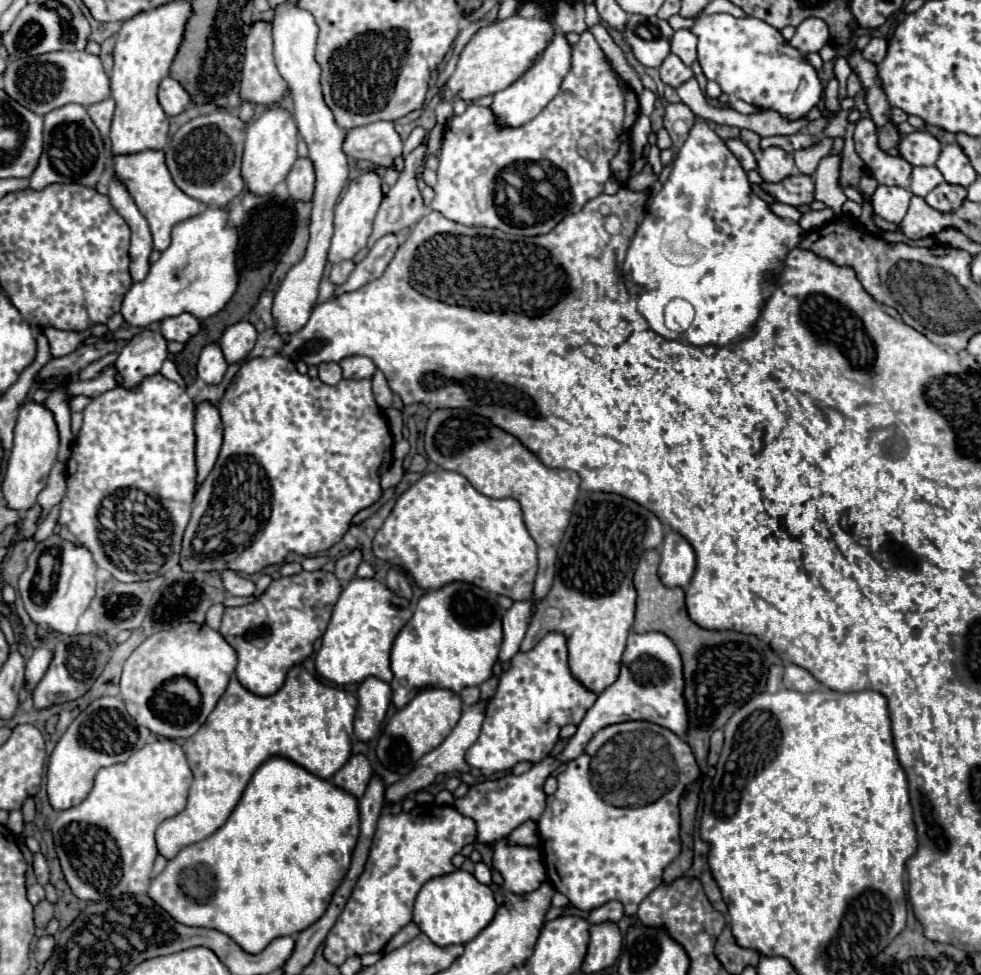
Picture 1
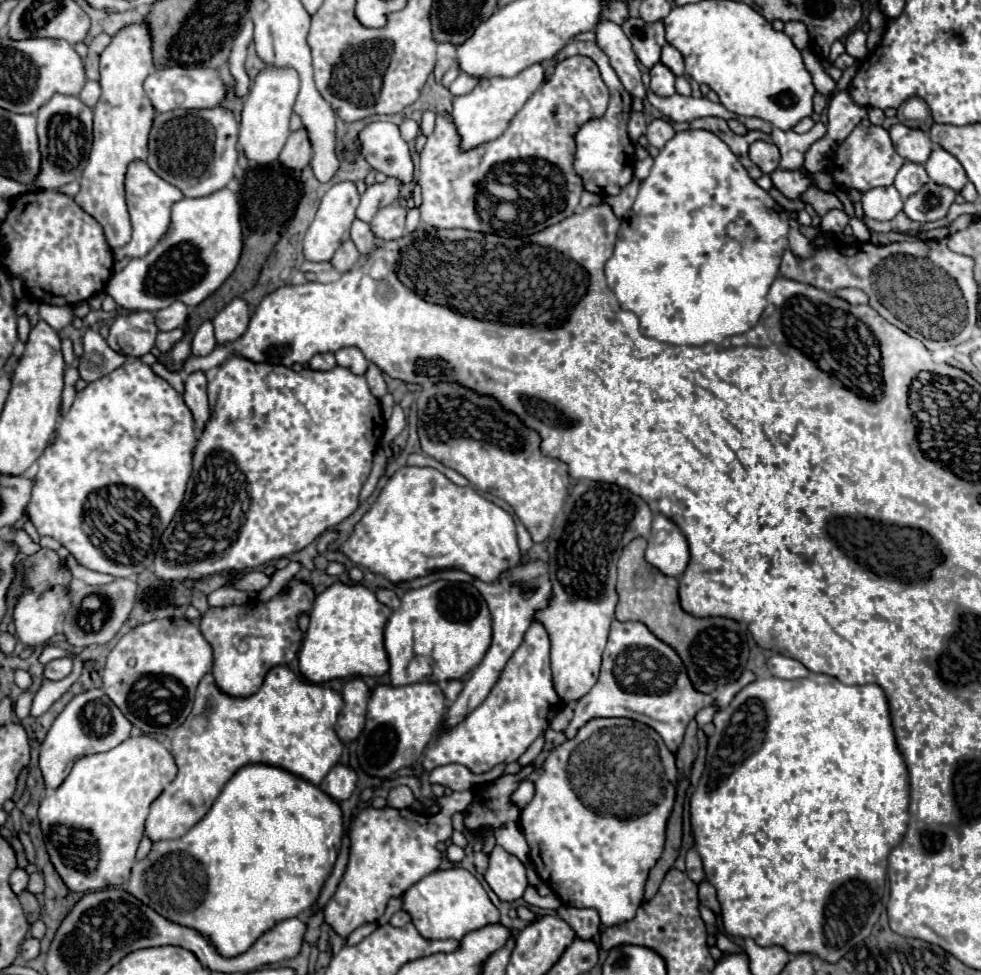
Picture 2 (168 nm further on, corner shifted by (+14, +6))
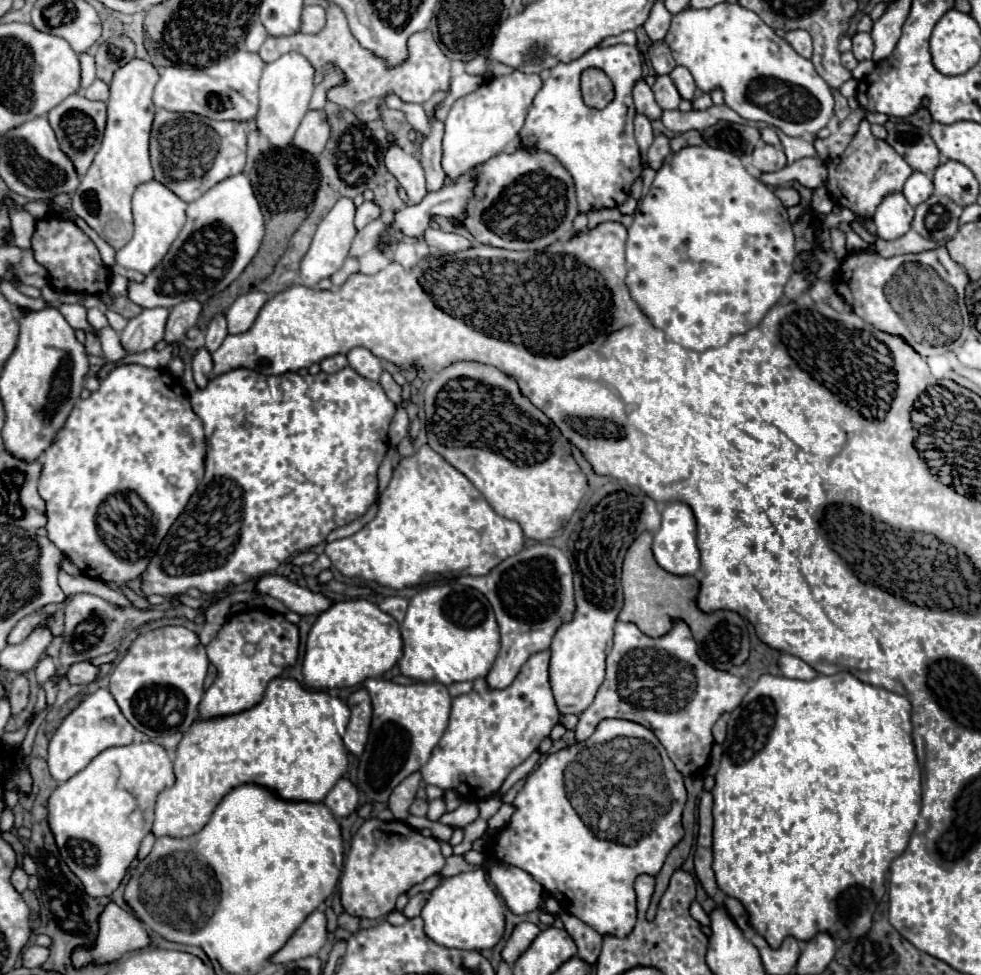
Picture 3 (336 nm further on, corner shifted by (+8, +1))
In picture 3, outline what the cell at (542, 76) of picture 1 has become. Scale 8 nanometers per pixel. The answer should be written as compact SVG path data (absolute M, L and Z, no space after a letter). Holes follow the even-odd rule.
M514 71L504 77L490 77L474 93L460 97L450 107L450 113L444 121L446 125L444 143L442 143L444 173L450 177L458 177L462 173L468 173L474 165L480 165L490 157L510 149L518 139L526 113L540 87L542 87L540 75L526 75Z

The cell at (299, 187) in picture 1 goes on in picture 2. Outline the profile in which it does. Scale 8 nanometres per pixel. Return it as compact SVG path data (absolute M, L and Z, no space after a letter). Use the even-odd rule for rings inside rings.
M306 128L290 132L288 142L280 152L280 162L286 168L292 168L292 170L300 172L304 166L308 166L310 158L312 158L312 144L308 140Z

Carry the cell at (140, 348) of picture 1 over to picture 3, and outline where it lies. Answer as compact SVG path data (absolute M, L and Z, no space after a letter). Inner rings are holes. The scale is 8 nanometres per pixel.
M144 309L132 317L120 335L120 343L126 353L142 353L154 349L164 339L164 325L168 319L166 309Z

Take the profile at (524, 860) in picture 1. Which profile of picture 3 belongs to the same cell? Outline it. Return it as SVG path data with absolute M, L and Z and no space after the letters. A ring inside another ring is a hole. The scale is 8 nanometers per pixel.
M496 863L490 867L488 875L512 913L524 915L542 905L542 885L520 867Z

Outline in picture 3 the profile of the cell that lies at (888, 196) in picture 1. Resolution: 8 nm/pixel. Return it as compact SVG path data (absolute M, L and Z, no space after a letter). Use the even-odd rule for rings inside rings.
M888 193L874 213L878 237L892 241L902 237L910 229L914 207L904 199L902 193Z

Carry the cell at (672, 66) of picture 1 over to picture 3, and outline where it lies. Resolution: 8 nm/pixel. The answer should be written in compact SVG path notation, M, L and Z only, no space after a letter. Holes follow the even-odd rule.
M668 75L656 77L656 83L654 83L652 91L654 91L656 101L662 109L678 109L678 103L682 101L682 97L680 97L674 81Z

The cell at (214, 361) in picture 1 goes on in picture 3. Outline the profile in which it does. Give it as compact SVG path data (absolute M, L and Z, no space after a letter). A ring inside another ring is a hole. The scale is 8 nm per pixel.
M216 315L210 321L208 329L206 329L206 343L204 343L206 351L214 353L222 345L222 341L226 339L226 335L228 335L228 331L226 331L226 319L224 319L224 315Z

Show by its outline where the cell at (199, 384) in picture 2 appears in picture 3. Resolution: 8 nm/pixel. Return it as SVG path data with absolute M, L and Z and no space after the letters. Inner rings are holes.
M204 347L198 349L198 353L194 355L192 371L194 371L194 383L198 385L198 389L204 389L212 375L212 357L210 357L210 353L206 353Z

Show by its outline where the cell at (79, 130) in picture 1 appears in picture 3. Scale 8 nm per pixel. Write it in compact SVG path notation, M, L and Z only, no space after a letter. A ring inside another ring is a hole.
M74 93L66 97L60 105L56 105L48 113L48 121L56 133L56 139L60 143L60 149L68 155L68 159L74 163L74 169L78 177L82 179L100 149L102 135L104 135L104 125L106 125L106 103L102 101L90 101L82 93Z

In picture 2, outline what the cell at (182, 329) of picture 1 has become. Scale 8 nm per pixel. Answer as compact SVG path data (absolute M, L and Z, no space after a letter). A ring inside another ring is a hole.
M172 302L168 308L156 312L156 326L160 330L182 328L186 324L186 316L188 316L188 306L184 302Z

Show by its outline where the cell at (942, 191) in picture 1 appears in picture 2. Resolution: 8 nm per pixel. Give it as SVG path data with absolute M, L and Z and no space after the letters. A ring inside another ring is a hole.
M928 182L904 202L904 214L914 222L936 222L948 214L954 198L952 188Z

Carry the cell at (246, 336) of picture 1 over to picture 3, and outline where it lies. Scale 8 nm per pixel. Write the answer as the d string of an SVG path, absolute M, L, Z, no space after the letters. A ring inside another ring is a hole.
M250 291L246 295L240 295L232 307L226 311L226 321L228 321L228 333L230 335L238 335L238 333L246 333L254 319L258 317L262 305L268 301L266 293L260 291Z

